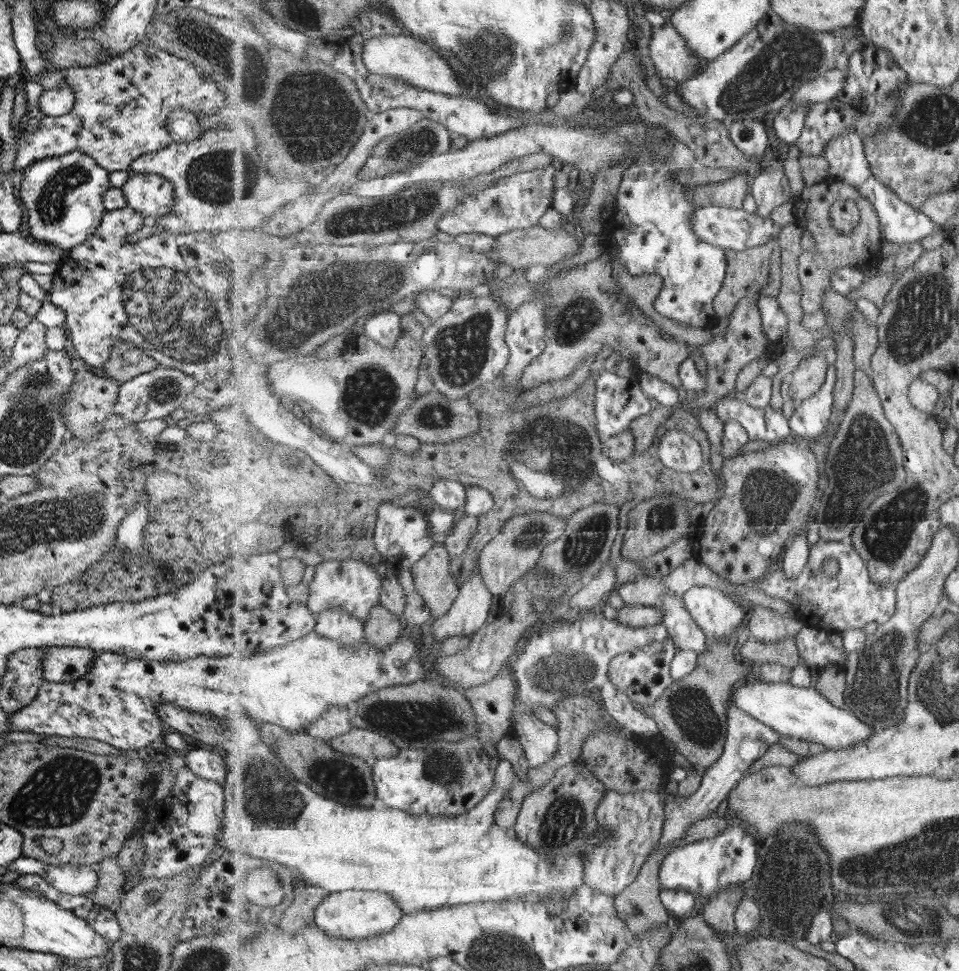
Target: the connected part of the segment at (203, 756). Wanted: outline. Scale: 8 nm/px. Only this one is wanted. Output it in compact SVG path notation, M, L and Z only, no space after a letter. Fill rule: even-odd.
M199 747L189 751L184 756L184 763L195 776L223 783L226 775L224 759L209 748Z

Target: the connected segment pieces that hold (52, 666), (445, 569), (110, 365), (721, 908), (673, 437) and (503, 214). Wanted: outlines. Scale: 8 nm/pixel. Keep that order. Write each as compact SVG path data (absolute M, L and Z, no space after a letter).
M71 646L44 647L42 678L51 682L77 680L92 667L94 651Z
M443 552L443 562L417 562L411 569L416 588L421 592L434 620L445 616L460 595L459 582L450 570L450 553Z
M120 340L112 348L108 359L101 367L120 385L157 366L157 362L151 356L147 356L144 350L137 348L136 344L128 342L128 340Z
M733 886L727 888L710 900L702 914L709 926L731 940L738 939L735 924L735 914L739 904L745 899L745 888Z
M667 428L659 442L658 457L675 475L697 472L703 466L699 442L679 429Z
M559 164L525 170L513 176L504 176L485 190L476 190L466 196L449 215L437 222L437 231L457 236L463 232L476 232L493 237L505 233L531 229L540 224L541 218L553 207L555 175Z

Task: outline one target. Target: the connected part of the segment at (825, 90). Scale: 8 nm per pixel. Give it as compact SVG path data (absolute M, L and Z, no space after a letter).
M842 66L801 86L791 101L800 103L823 103L833 100L845 88L849 72Z

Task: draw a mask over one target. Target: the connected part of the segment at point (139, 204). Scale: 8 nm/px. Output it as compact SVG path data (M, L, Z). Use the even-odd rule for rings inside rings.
M129 172L120 189L126 206L150 221L168 214L173 206L172 184L157 174Z

